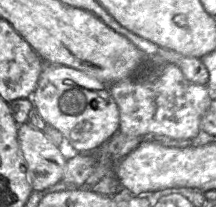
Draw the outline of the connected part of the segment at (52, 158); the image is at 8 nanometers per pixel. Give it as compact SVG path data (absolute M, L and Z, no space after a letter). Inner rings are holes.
M28 122L18 126L18 140L34 191L44 191L63 179L66 156L41 130Z

